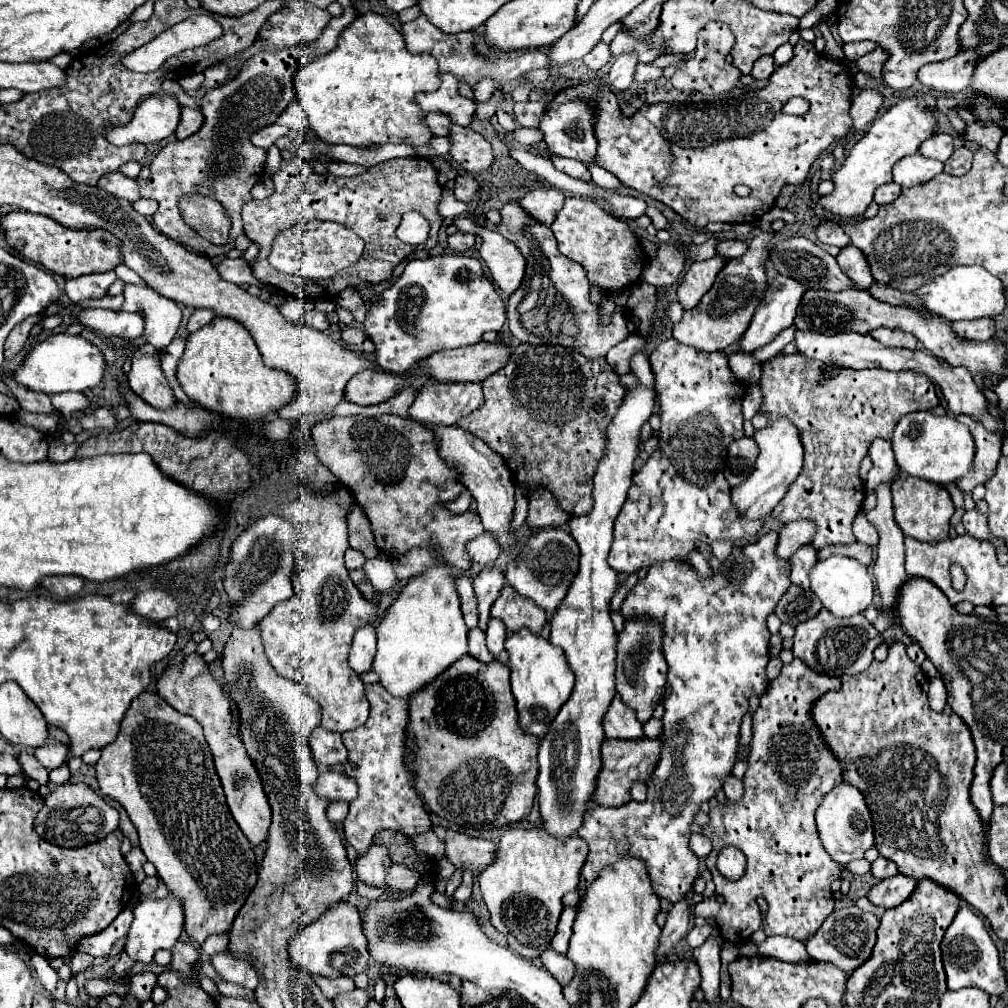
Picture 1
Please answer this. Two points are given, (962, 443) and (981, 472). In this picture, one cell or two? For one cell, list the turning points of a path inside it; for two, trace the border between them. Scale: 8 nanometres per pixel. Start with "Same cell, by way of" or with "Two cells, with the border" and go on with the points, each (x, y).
Two cells, with the border (956, 416), (960, 423), (968, 427), (975, 443), (975, 457), (972, 468), (965, 477), (956, 482)

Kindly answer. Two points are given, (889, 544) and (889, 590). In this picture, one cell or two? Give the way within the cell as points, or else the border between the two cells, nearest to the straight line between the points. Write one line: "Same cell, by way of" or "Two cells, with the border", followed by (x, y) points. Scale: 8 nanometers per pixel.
Same cell, by way of (890, 582)

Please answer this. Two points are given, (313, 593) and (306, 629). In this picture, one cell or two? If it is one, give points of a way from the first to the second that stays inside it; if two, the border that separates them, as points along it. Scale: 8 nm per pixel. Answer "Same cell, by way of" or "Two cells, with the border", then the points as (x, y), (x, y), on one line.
Same cell, by way of (310, 611)

